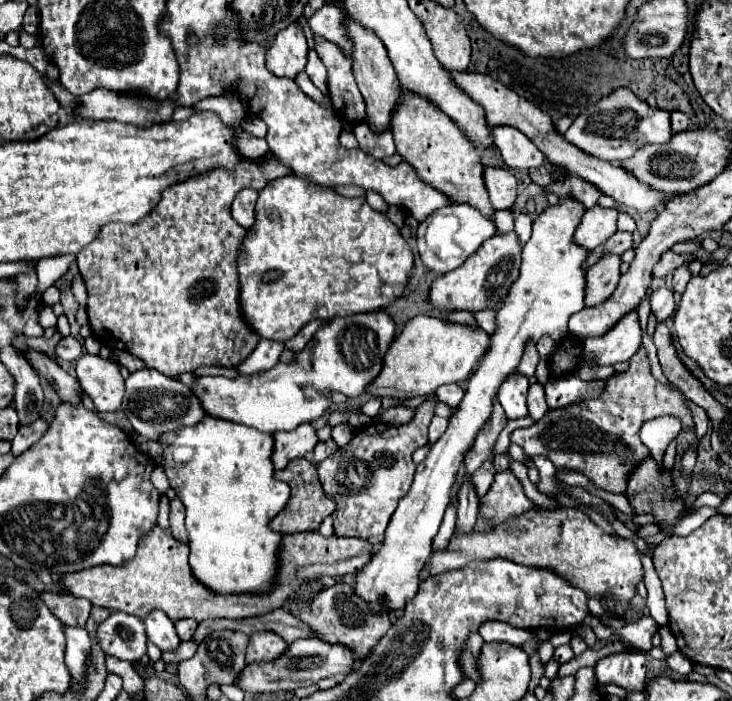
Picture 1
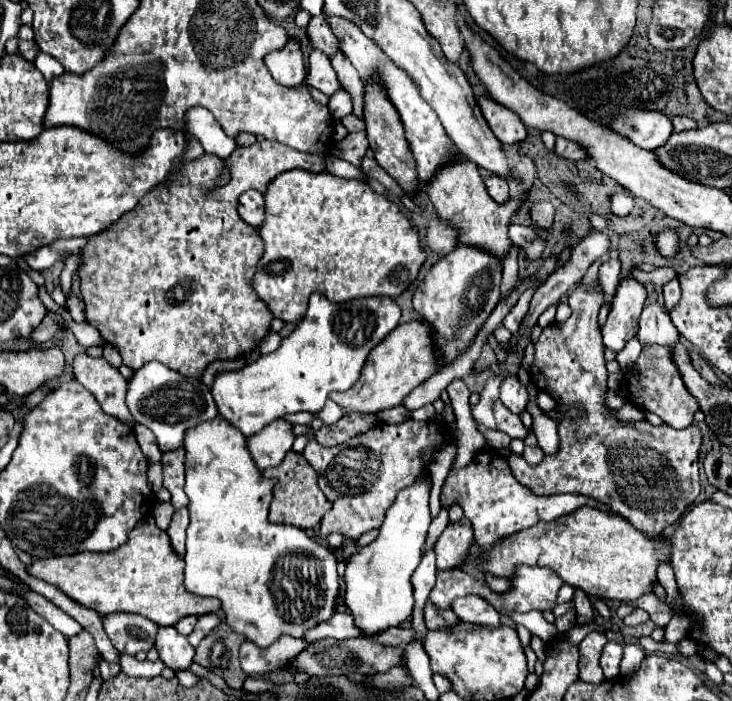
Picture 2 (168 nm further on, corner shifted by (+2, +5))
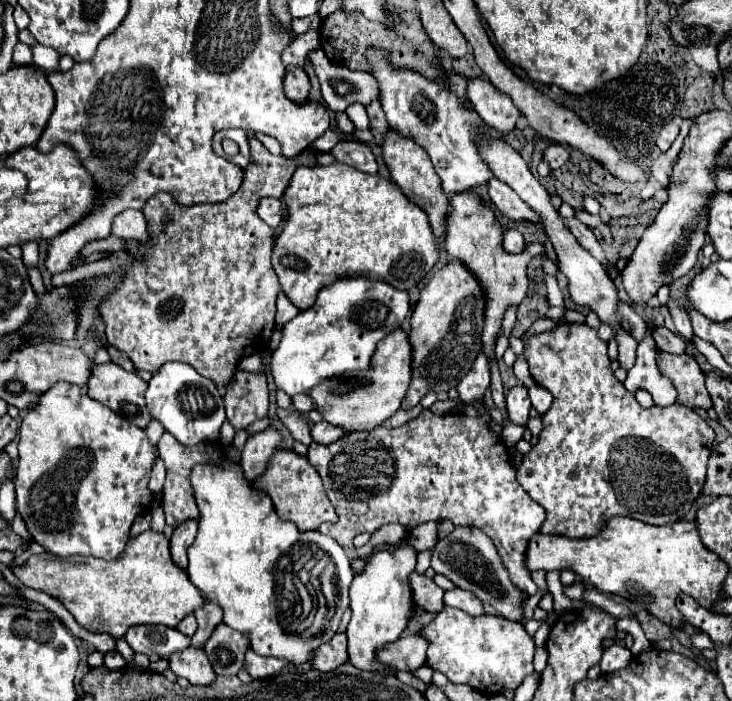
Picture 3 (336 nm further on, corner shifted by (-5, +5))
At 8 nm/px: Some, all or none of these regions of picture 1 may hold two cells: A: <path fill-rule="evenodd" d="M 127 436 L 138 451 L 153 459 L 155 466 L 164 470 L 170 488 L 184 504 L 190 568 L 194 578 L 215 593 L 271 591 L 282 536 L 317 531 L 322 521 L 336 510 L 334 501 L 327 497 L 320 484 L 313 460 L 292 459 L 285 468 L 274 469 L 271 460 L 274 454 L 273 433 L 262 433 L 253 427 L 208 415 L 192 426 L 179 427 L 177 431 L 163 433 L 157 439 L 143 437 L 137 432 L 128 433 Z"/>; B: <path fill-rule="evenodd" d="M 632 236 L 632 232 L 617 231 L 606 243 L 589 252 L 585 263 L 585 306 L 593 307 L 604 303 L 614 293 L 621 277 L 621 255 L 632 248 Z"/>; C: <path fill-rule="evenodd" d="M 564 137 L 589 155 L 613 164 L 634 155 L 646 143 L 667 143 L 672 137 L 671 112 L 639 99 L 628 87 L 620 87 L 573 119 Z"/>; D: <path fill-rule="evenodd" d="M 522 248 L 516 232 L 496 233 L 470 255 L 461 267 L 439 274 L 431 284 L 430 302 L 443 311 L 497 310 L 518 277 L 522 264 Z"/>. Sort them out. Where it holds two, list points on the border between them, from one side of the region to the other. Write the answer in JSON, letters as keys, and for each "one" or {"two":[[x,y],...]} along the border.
{"A":{"two":[[275,470],[273,476],[289,487],[290,495],[268,525],[283,535]]},"B":{"two":[[620,255],[615,252],[605,251],[587,268]]},"C":"one","D":"one"}

